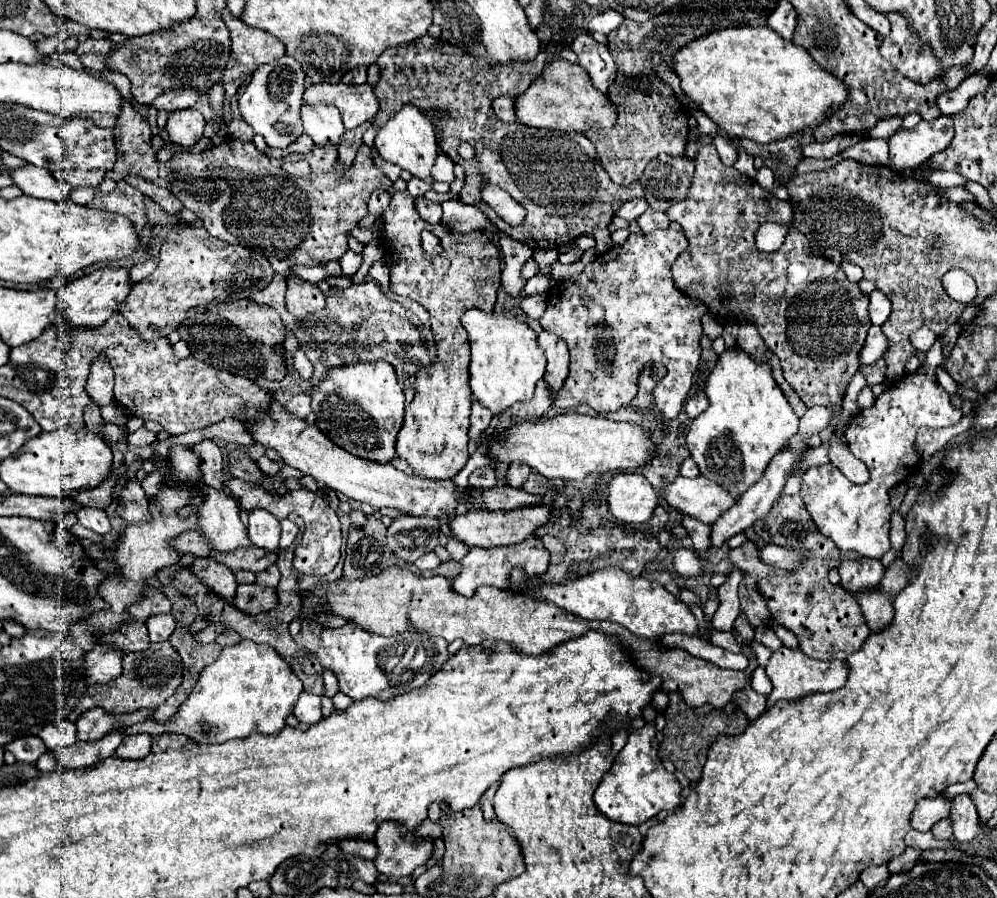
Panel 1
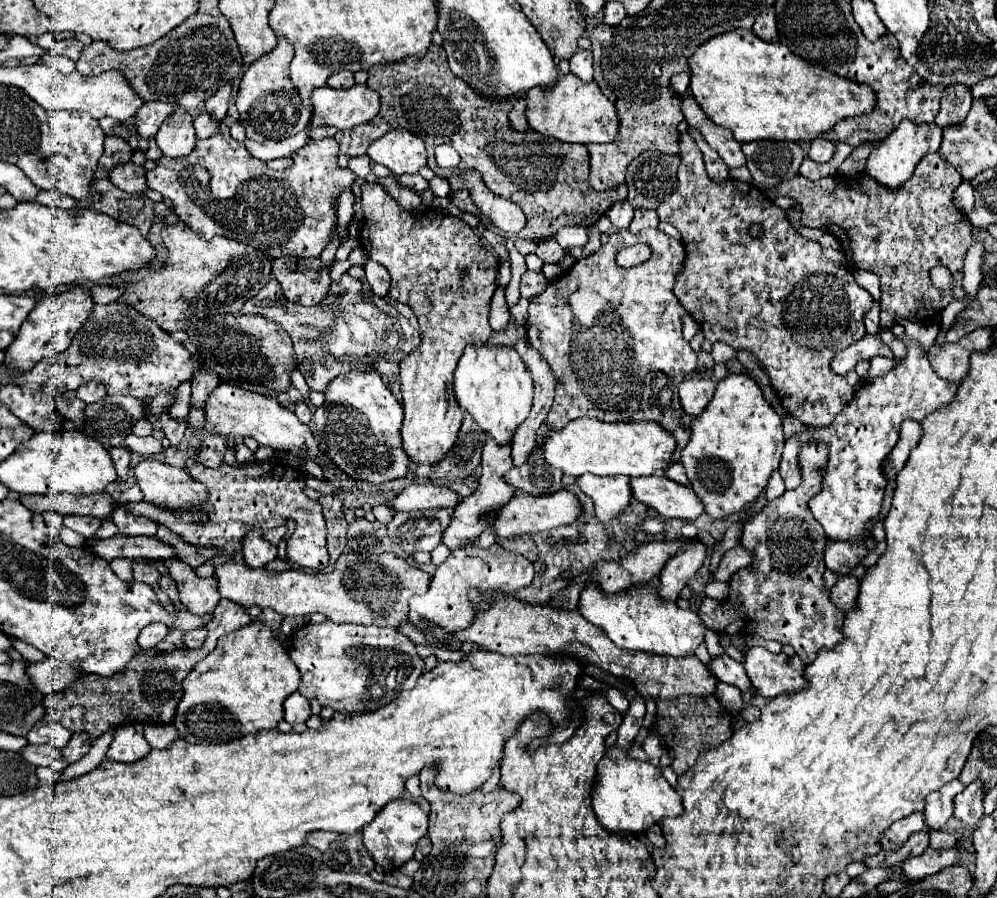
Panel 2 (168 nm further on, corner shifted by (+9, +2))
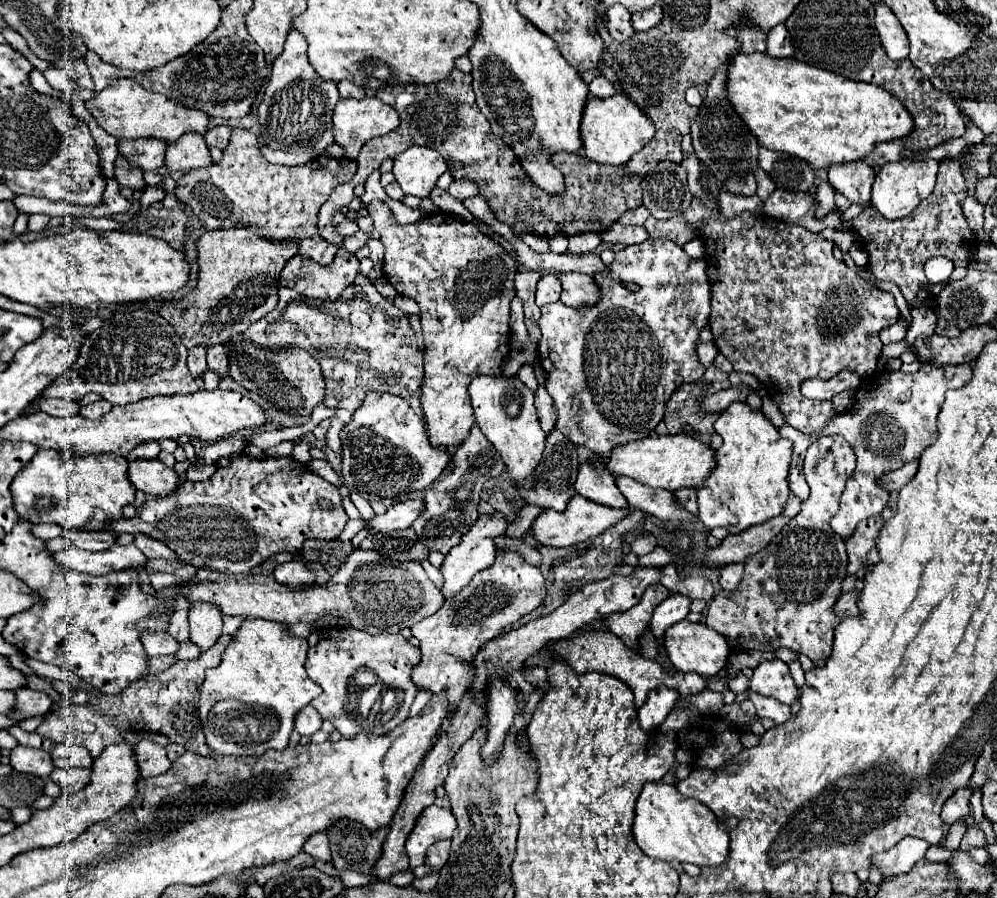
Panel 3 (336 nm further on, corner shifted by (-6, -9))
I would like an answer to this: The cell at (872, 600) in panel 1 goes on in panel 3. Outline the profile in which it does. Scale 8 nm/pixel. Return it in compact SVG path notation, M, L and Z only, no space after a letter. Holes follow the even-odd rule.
M854 589L854 591L850 591L850 593L844 593L844 595L836 601L834 613L836 613L840 619L844 619L844 617L858 617L858 615L862 613L860 607L858 607L858 597L860 597L860 591L858 591L858 589Z

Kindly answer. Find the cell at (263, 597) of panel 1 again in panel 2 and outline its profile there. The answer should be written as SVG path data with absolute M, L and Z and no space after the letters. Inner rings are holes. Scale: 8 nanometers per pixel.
M225 598L219 600L217 608L213 610L213 620L207 624L209 634L207 640L201 648L197 650L173 650L173 652L141 652L129 666L121 672L115 674L113 678L97 678L95 674L87 674L79 680L75 680L65 692L57 692L53 696L45 698L45 708L47 714L43 716L45 722L57 722L63 724L69 732L87 732L89 740L97 740L101 734L105 734L111 728L117 728L119 724L173 724L177 704L183 696L181 682L189 674L189 670L203 660L217 644L219 634L213 632L211 626L225 626L225 632L237 630L243 624L249 624L251 618L247 612L237 606L235 602L227 602Z

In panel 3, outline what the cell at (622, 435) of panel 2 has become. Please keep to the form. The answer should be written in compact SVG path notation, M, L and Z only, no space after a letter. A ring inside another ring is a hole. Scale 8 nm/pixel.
M688 435L676 437L646 437L640 441L630 441L624 445L616 445L610 457L600 457L602 467L614 477L630 477L642 485L654 489L676 491L680 487L698 487L710 473L714 465L714 451L698 439Z

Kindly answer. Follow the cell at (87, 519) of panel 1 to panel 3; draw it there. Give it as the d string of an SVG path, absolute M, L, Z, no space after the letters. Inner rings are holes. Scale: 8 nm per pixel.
M70 529L66 531L66 537L70 543L78 549L86 551L106 551L116 543L114 533L104 531L104 533L84 533L84 529Z

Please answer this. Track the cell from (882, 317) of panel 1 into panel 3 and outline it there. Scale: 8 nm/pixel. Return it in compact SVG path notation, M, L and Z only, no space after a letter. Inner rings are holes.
M896 321L894 325L884 327L884 329L880 331L880 339L882 339L884 345L888 345L888 343L896 343L896 341L902 341L904 335L906 335L906 325L904 325L904 321Z

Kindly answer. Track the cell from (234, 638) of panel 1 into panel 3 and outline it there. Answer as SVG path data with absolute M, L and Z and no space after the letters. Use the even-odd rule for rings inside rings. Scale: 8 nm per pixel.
M184 641L184 643L180 645L178 653L176 653L178 659L196 659L196 657L200 657L200 655L202 655L202 651L200 651L196 645L192 645L190 641Z

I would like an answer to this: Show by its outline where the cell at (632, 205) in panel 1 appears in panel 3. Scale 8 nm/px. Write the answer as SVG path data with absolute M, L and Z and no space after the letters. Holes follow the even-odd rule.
M616 223L616 225L612 225L612 229L608 229L606 233L602 233L602 241L604 243L620 241L624 245L638 245L638 243L642 243L646 239L648 239L648 231L642 225L622 227L620 223Z

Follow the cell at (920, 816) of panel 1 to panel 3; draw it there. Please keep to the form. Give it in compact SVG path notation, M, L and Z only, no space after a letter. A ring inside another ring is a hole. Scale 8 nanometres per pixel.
M904 837L904 841L898 841L896 847L874 855L872 865L880 867L882 875L902 875L908 873L914 867L914 863L924 859L928 847L930 847L928 841L920 841L916 837Z

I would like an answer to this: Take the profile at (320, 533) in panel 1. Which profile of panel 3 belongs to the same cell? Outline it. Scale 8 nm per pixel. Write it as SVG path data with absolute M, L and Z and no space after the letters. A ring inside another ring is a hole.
M244 453L234 455L234 461L226 467L218 469L208 481L184 481L180 489L162 499L150 499L138 507L138 515L132 519L122 517L108 525L112 533L144 533L176 551L186 563L196 567L216 569L220 573L238 575L238 573L252 573L254 567L262 565L270 555L280 551L298 553L302 549L302 541L308 537L318 537L324 541L336 539L348 515L342 509L342 497L334 485L318 477L308 465L294 461L292 457L266 457L264 461L252 459ZM320 499L330 501L330 509L322 509L318 505Z

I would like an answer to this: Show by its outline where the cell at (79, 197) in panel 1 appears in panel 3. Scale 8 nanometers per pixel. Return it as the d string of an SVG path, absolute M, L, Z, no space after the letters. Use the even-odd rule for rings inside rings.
M30 215L30 221L28 221L28 229L30 231L42 231L48 223L50 223L50 215Z

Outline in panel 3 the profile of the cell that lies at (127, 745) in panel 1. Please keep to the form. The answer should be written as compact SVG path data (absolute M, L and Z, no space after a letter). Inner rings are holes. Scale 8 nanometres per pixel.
M142 739L132 745L140 777L154 777L170 769L170 759L166 757L166 749L150 739Z

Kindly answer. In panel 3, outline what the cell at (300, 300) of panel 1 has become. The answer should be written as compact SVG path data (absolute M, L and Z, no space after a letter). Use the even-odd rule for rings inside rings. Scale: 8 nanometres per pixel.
M340 247L338 253L336 253L334 263L328 265L328 267L322 267L322 265L314 263L312 259L304 259L300 255L292 257L292 261L286 261L286 267L282 269L280 279L282 279L282 283L286 287L298 291L300 295L304 295L304 297L308 297L312 301L326 303L326 301L336 301L340 297L340 293L344 291L344 287L354 281L358 269L360 269L360 261L352 253L348 253L344 247Z

